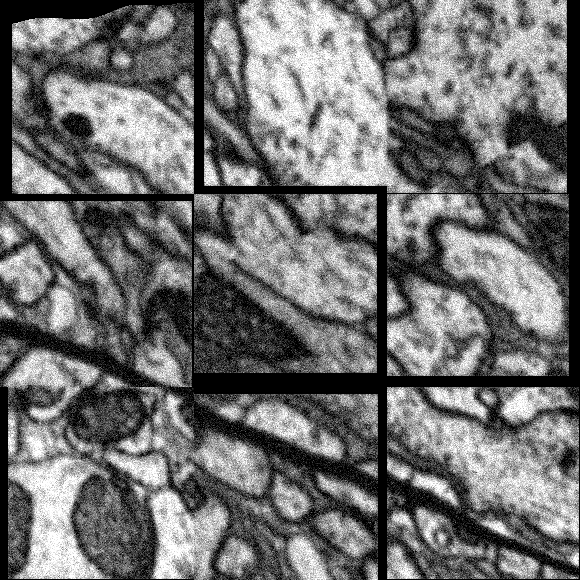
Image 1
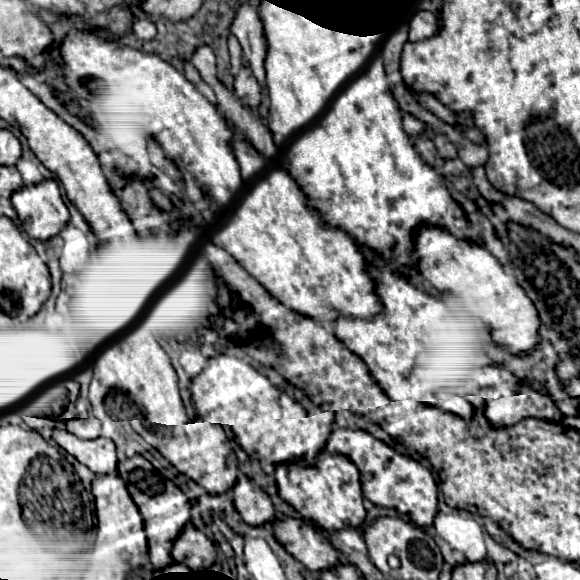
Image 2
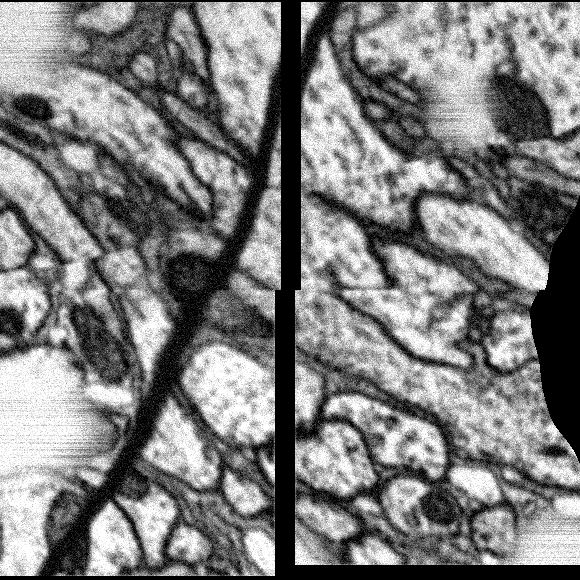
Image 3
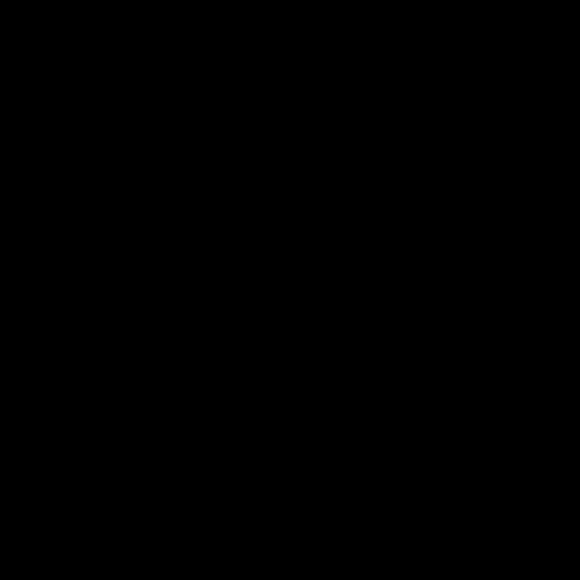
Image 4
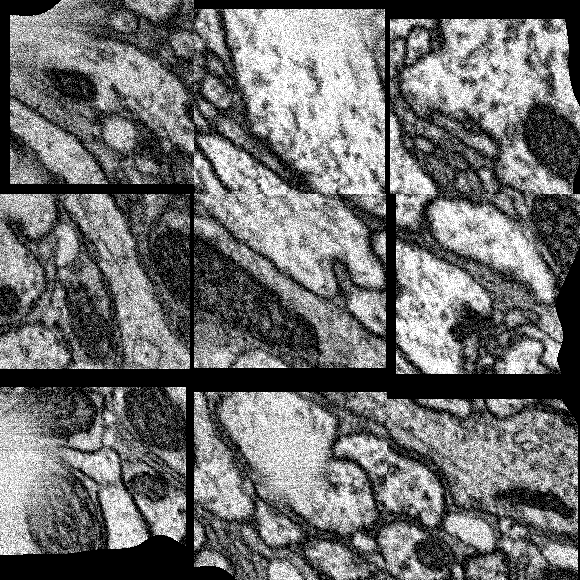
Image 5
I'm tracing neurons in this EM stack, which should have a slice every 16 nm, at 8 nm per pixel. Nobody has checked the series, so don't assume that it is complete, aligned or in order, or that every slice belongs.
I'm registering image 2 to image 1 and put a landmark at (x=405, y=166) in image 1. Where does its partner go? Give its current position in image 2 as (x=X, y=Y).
(x=421, y=148)

